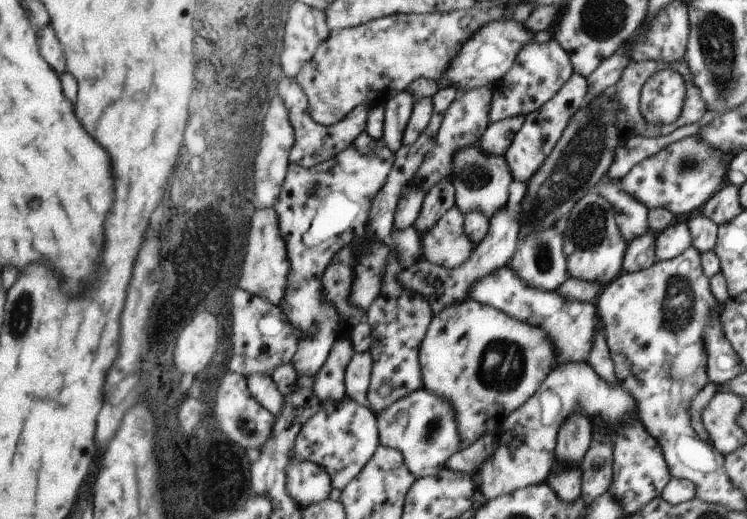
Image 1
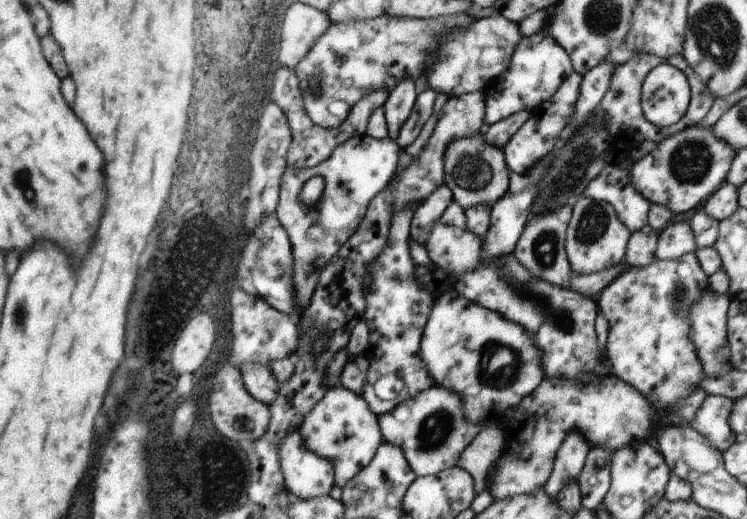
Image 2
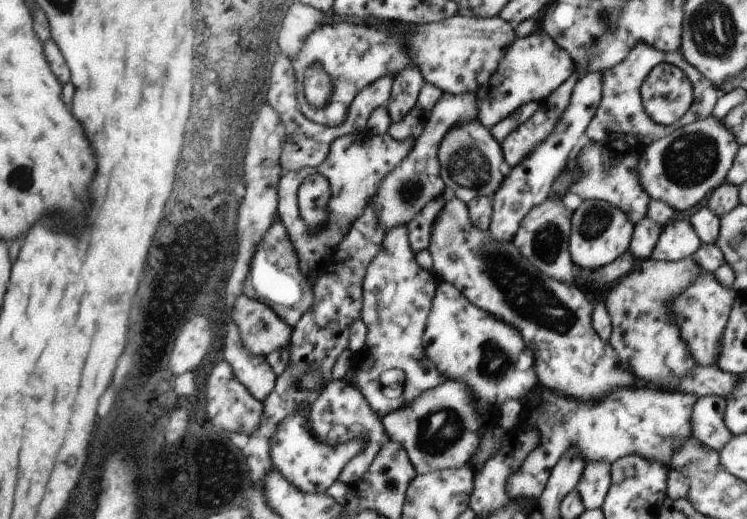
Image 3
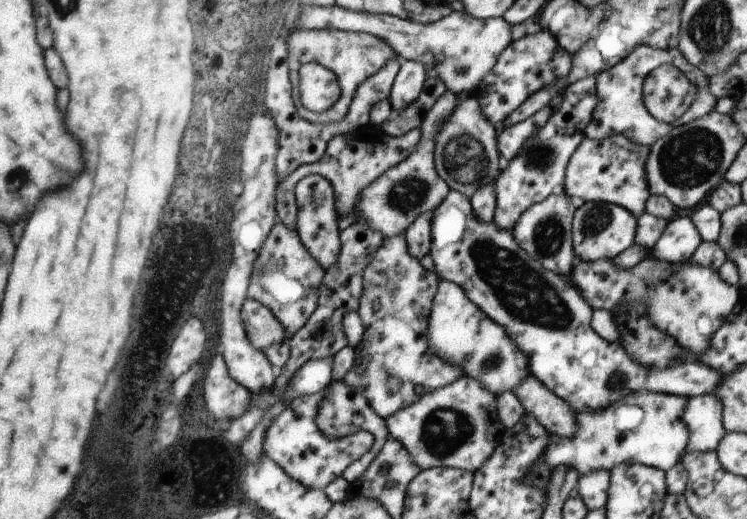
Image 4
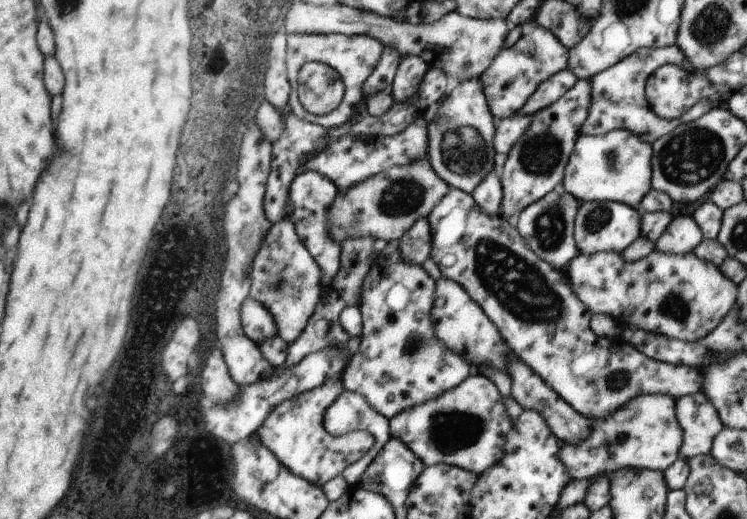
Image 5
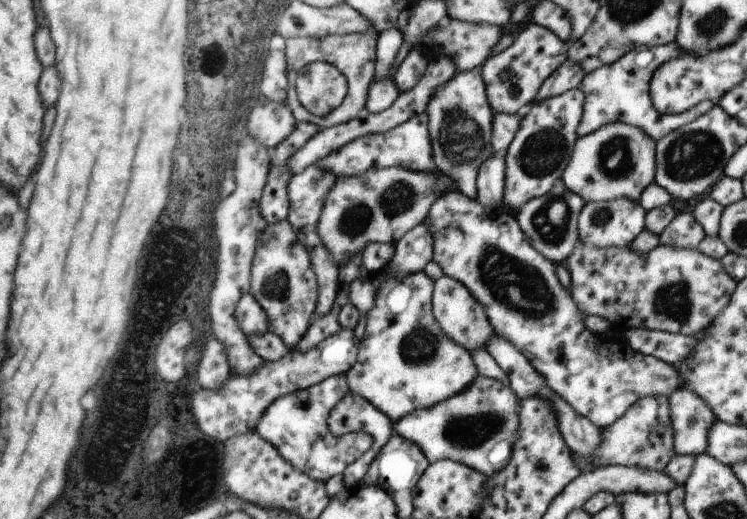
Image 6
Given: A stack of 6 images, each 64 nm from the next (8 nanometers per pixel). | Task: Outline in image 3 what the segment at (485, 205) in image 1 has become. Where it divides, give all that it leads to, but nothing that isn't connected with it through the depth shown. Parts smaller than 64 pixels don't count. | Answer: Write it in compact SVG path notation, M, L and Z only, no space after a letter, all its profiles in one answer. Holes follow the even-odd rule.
M477 116L459 122L445 134L437 148L437 158L441 164L439 174L445 182L447 194L463 200L465 204L479 196L491 196L501 186L503 176L499 172L499 164L505 160L501 144L495 144L495 136L485 124L479 122Z

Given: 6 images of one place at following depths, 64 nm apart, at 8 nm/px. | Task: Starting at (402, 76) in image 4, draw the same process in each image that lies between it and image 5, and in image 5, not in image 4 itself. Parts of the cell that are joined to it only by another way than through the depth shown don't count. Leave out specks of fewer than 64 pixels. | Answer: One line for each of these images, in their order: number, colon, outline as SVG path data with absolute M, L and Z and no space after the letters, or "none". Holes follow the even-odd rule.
5: M419 56L403 58L401 64L397 66L397 72L395 72L395 78L393 78L395 102L409 100L417 92L417 88L421 86L427 72L429 72L429 66L423 58L419 58Z

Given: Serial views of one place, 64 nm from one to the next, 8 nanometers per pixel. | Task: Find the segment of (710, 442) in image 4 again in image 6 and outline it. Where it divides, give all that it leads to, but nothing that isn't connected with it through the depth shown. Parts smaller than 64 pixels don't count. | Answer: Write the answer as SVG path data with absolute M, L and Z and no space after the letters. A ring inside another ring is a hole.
M675 390L669 394L669 422L671 422L671 430L673 430L673 450L677 456L699 456L705 454L707 448L707 432L711 428L711 424L715 422L713 410L707 408L707 404L703 402L703 398L699 398L697 394L689 392L689 390Z

